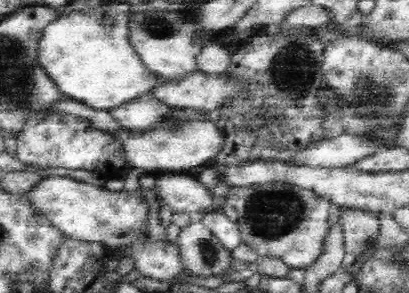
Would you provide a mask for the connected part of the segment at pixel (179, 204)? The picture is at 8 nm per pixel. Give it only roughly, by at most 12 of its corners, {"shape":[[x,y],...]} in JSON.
{"shape":[[163,178],[161,198],[191,220],[214,212],[211,188],[193,178]]}

